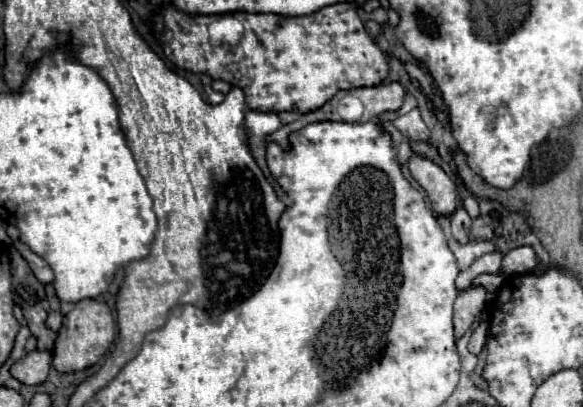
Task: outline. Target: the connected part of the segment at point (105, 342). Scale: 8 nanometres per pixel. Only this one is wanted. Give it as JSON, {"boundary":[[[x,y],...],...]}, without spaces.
{"boundary":[[[79,301],[71,313],[65,315],[61,329],[57,331],[55,349],[53,349],[53,367],[59,373],[81,371],[95,365],[115,341],[115,319],[111,309],[99,301]]]}

